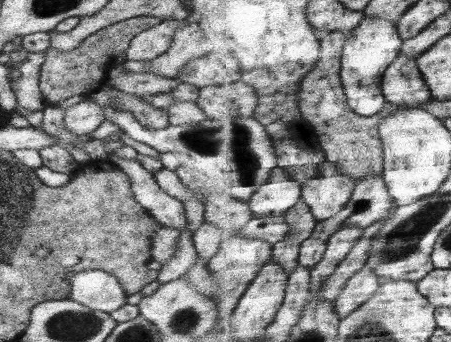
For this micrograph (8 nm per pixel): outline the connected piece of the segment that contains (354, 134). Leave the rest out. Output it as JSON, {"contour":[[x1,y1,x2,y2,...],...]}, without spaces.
{"contour":[[315,28,315,33,318,33,319,39,323,39,323,61,319,63,319,69,315,69,315,73,309,74,309,76,307,76,307,81,303,83,303,97,300,106,302,107,304,116,315,127,322,147,326,151,328,163,339,164,343,173,351,173,352,175,360,177,360,180,363,180,363,177,372,175,373,173,384,175,386,171,387,149,383,144,383,135,380,132,380,125,386,117,389,117,389,115,395,113,395,111,411,108,411,106,388,103,381,113,369,117,351,109,347,102,348,97,342,79,342,61,344,58,345,44,349,42,351,33,345,33,343,31,327,33,326,30,319,30,317,28]]}

